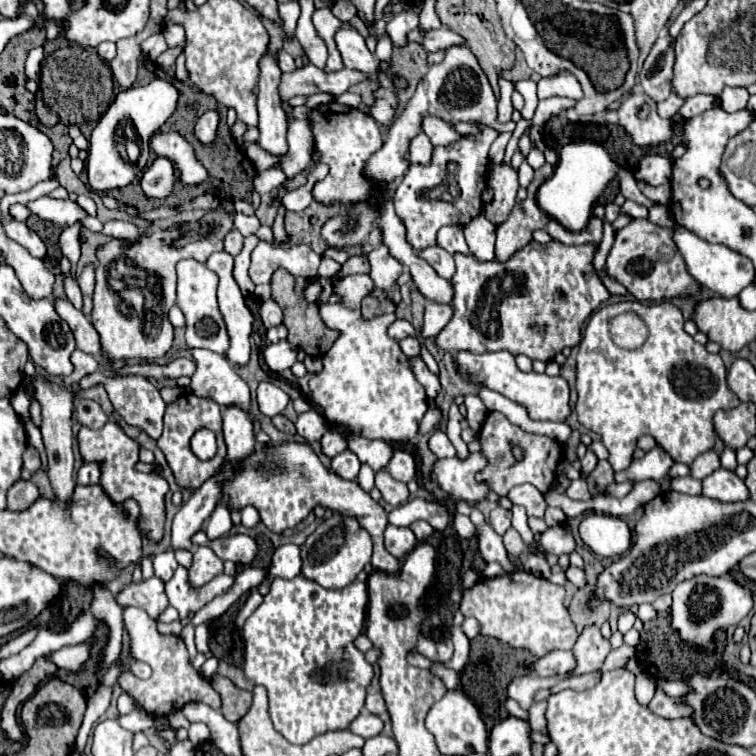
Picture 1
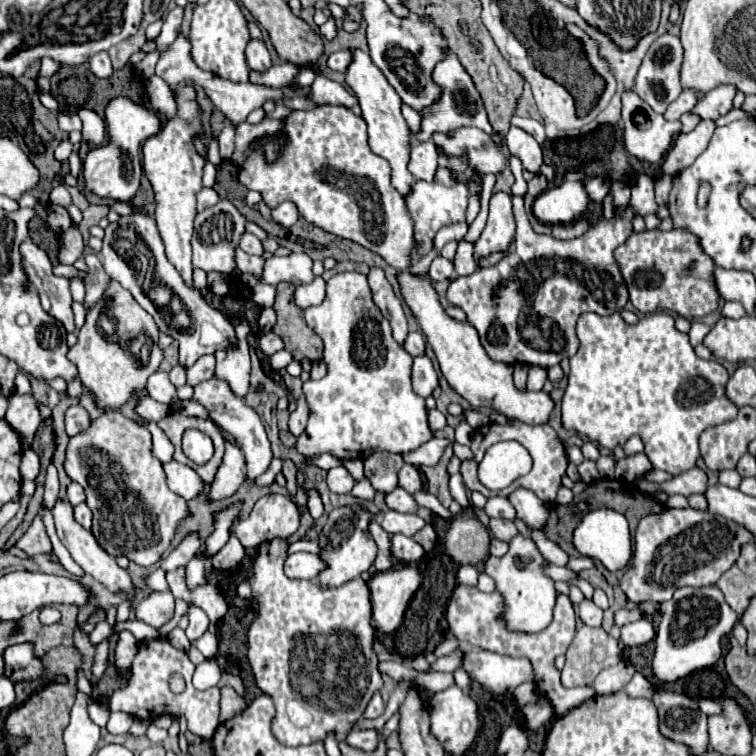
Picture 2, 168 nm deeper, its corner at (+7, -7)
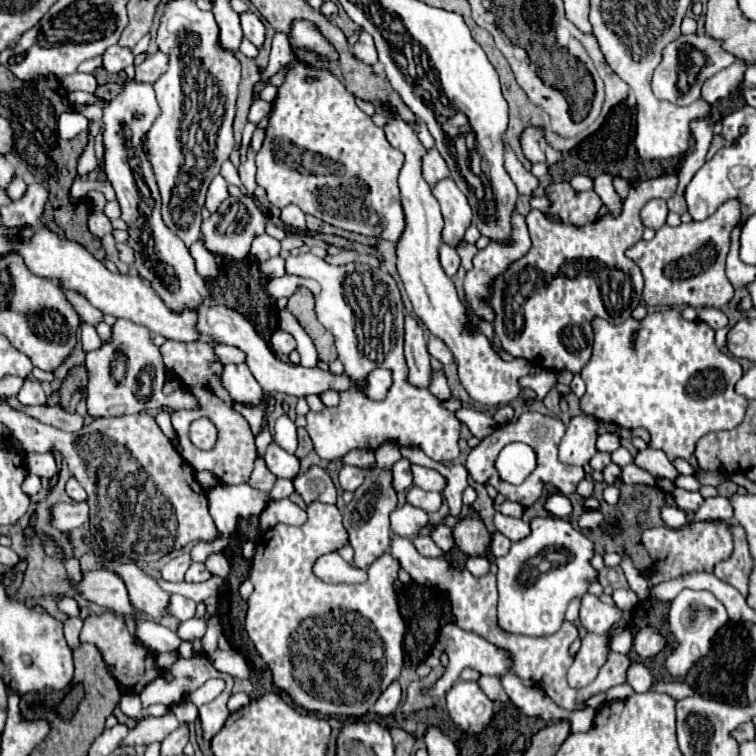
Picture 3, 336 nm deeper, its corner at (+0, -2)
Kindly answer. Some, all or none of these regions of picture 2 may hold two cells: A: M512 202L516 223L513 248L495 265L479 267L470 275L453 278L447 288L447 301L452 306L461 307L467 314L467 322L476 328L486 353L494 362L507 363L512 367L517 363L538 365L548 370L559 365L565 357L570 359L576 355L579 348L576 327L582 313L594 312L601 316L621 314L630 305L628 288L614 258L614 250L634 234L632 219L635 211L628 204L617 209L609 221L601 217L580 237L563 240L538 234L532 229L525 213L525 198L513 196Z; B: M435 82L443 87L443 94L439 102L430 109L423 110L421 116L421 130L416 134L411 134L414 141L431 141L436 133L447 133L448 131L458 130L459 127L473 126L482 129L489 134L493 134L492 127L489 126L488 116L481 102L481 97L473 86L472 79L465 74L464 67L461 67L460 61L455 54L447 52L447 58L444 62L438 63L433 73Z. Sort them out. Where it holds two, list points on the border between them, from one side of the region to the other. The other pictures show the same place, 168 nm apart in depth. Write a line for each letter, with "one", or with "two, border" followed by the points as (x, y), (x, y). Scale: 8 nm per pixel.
A: one
B: one

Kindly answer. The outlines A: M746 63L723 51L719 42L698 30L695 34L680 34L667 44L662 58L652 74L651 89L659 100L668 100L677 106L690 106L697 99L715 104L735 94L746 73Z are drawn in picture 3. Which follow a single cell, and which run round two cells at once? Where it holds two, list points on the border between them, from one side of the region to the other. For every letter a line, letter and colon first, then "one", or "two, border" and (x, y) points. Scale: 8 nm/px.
A: two, border (735, 61), (711, 75), (701, 85), (699, 91), (700, 98)

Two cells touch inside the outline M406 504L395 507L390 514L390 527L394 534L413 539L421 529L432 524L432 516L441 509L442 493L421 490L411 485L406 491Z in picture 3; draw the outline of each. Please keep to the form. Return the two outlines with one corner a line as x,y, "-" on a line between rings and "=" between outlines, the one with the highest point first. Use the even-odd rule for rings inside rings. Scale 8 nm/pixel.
411,485
408,491
406,491
406,502
411,506
416,506
424,510
427,515
433,516
434,513
441,509
442,493
435,491
421,490
418,486
=
404,504
401,507
395,507
395,510
390,514
390,527
394,534
404,536
405,538
413,539
419,535
421,529
432,524
432,516
427,515
424,510

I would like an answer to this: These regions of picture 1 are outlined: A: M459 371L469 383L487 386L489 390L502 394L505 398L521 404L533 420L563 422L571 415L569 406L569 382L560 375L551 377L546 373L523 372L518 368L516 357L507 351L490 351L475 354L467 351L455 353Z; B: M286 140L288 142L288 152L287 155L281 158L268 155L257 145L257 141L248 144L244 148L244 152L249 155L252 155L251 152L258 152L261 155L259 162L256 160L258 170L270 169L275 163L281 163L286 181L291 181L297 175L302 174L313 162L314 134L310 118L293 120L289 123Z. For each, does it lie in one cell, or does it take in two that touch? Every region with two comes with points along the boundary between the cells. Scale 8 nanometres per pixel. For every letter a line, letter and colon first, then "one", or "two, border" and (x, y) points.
A: one
B: one

